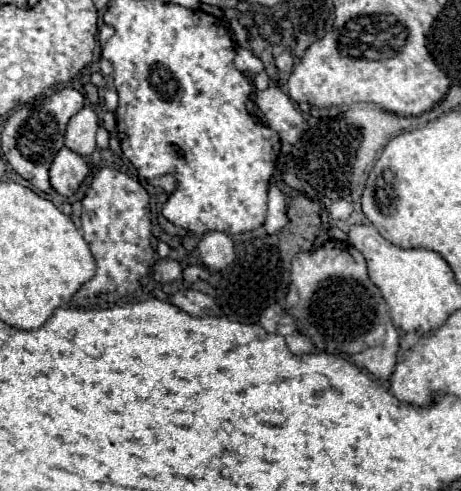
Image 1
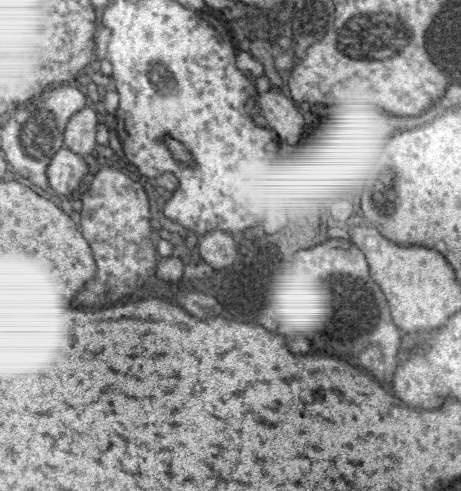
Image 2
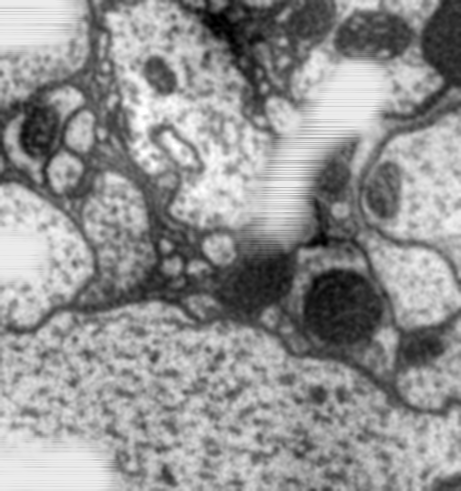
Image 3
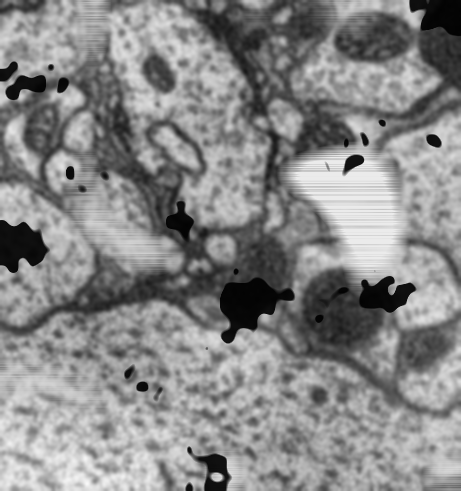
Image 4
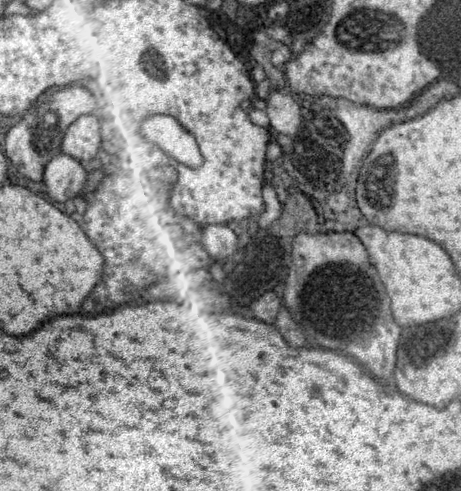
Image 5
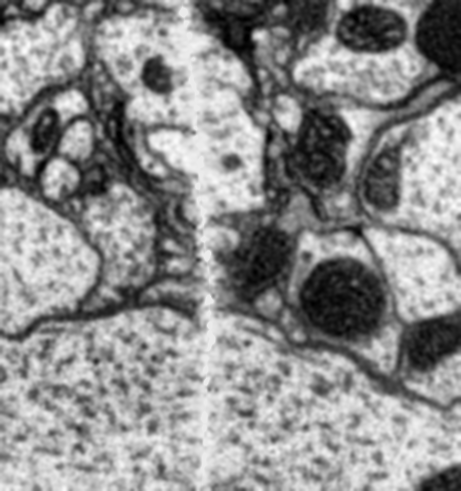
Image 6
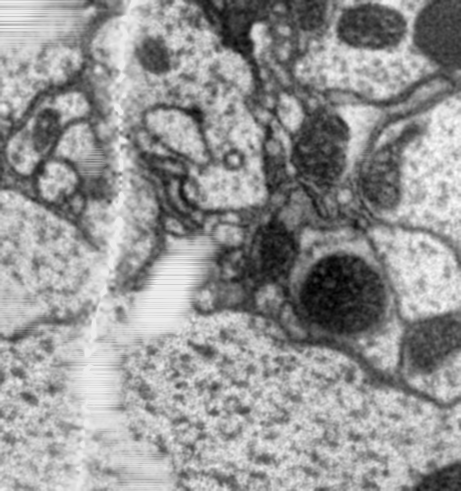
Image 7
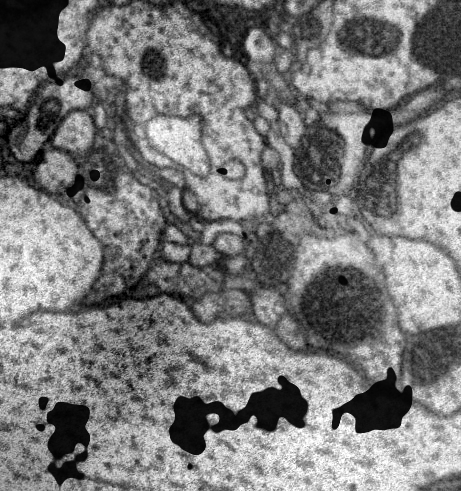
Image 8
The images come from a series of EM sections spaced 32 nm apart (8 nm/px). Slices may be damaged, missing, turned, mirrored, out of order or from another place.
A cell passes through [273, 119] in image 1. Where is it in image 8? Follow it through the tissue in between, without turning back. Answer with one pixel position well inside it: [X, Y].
[292, 126]

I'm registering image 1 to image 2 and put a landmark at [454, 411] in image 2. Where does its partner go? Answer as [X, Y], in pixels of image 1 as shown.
[454, 411]

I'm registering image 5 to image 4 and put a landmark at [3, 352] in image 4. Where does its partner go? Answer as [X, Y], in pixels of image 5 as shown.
[6, 358]

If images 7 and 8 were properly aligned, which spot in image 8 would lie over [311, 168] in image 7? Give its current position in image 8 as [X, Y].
[310, 178]

